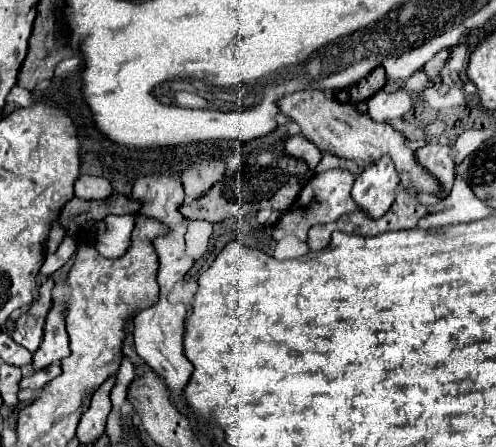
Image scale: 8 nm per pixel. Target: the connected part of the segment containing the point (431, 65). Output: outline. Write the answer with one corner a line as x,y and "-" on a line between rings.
443,48
435,58
431,58
431,60
423,66
423,72
431,78
433,84
437,84
437,82
441,80
441,70
443,70
447,58
449,58
449,48

